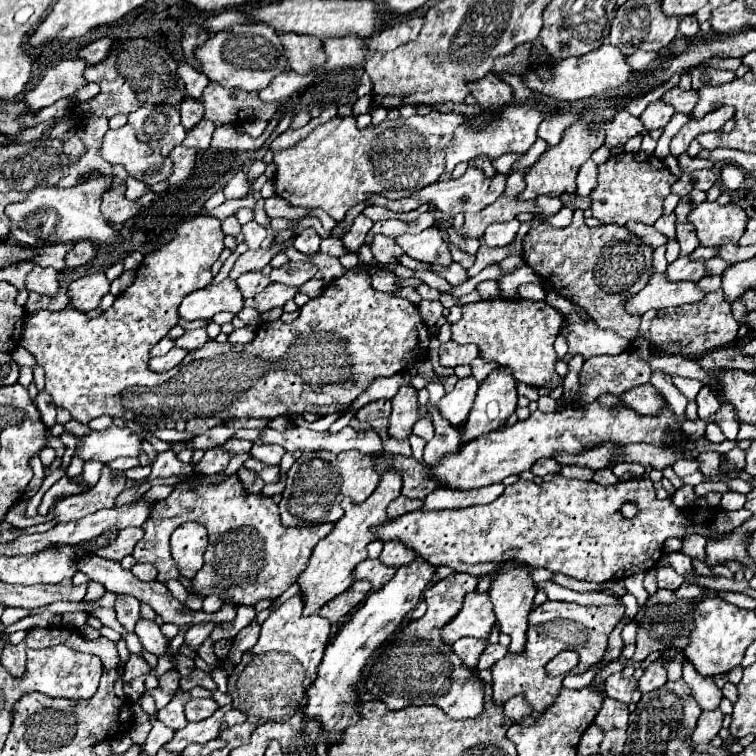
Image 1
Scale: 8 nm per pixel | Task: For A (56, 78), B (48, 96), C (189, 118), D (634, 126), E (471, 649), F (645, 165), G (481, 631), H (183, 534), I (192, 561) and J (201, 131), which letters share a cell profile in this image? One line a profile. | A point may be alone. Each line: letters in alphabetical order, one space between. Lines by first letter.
A B
C
D
E
F
G
H I
J

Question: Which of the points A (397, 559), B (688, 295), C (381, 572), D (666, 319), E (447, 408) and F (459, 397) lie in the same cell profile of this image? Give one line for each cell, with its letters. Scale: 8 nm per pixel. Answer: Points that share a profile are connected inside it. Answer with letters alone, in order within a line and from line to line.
A
B
C
D
E F

